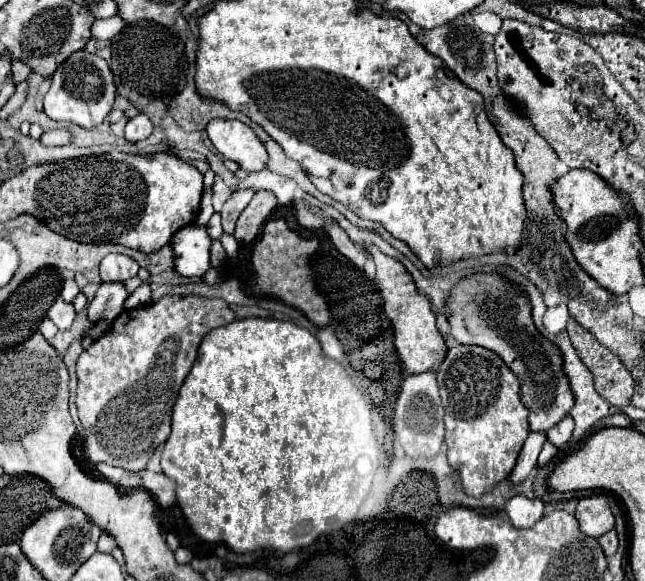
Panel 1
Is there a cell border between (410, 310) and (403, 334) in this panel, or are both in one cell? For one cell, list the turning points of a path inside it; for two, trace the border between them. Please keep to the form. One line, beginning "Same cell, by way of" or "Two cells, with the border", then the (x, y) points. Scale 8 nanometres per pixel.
Same cell, by way of (410, 323)

